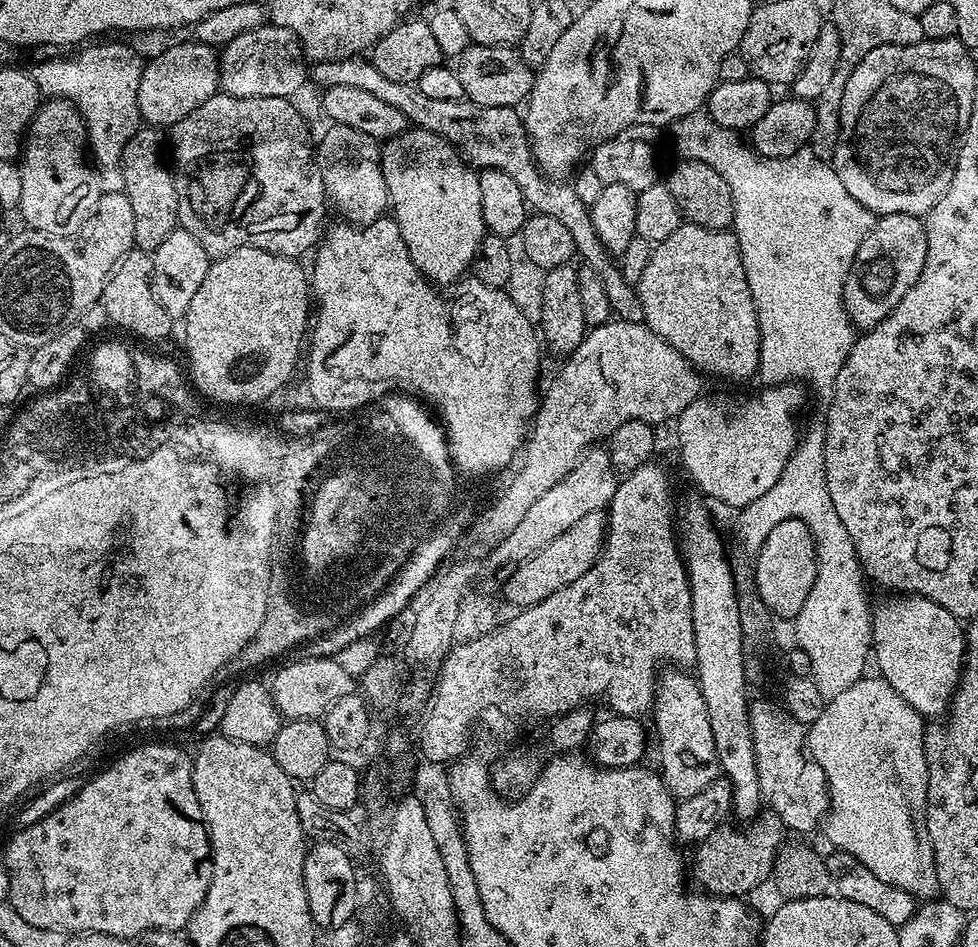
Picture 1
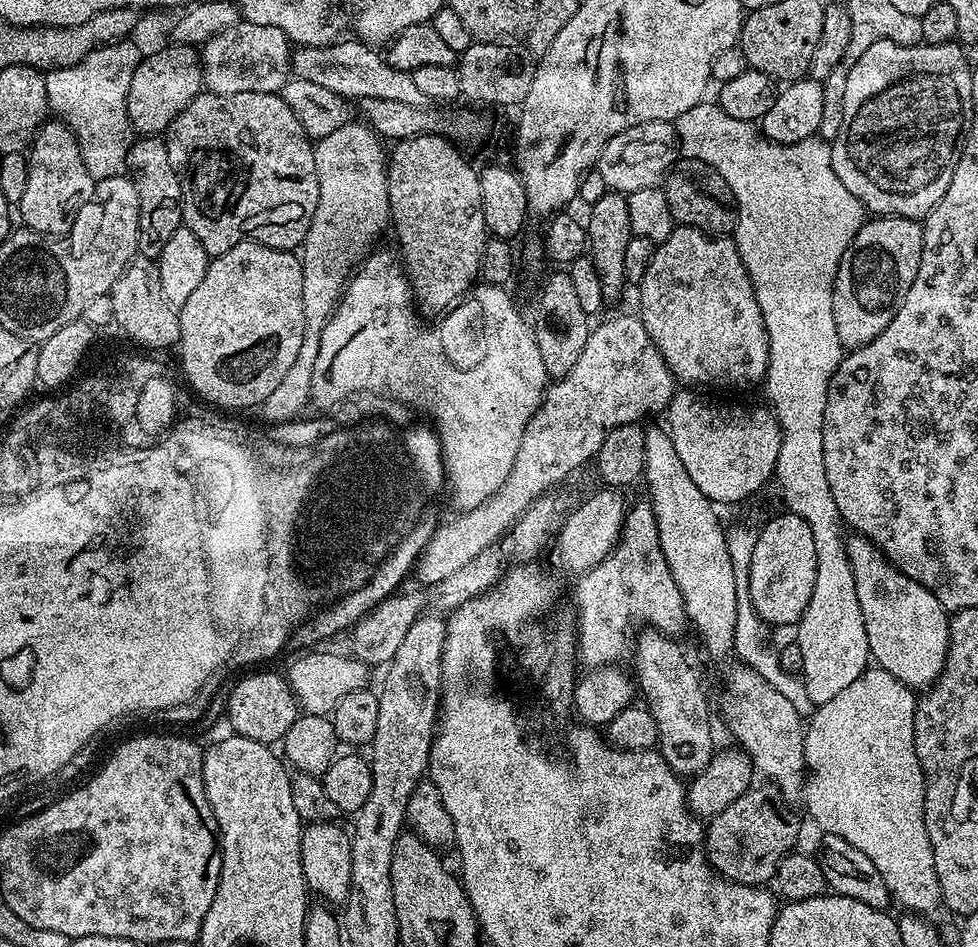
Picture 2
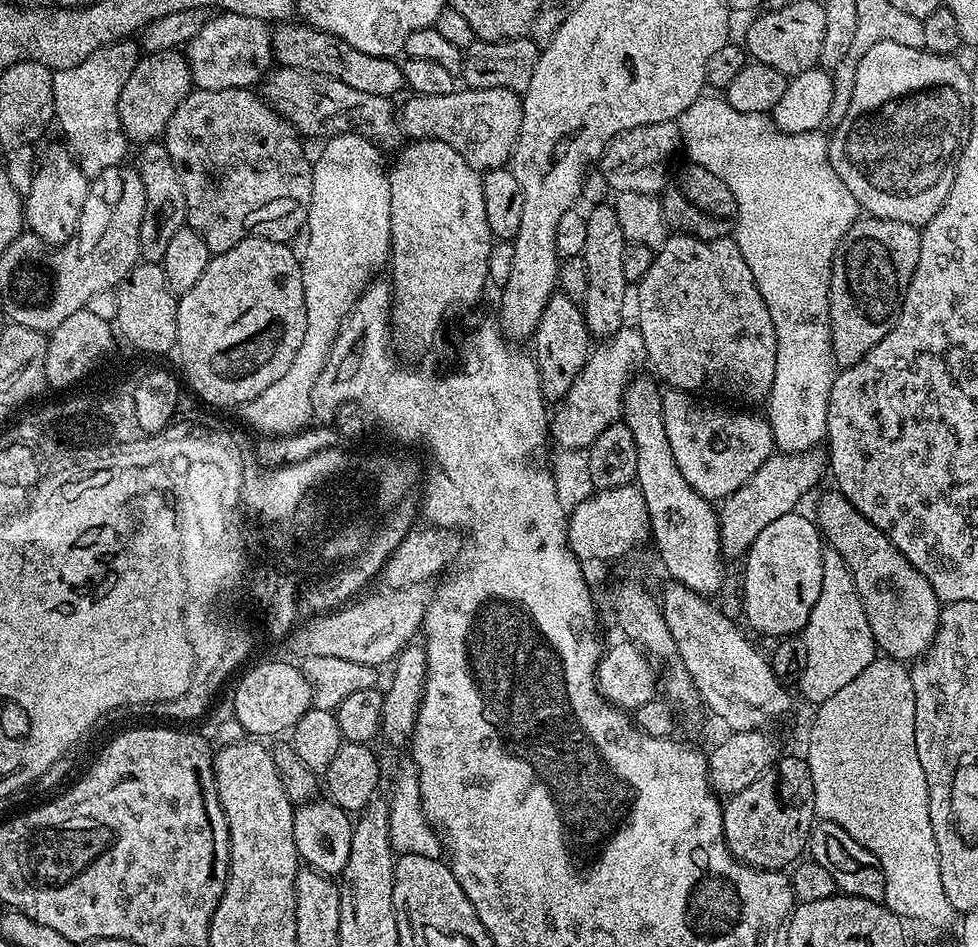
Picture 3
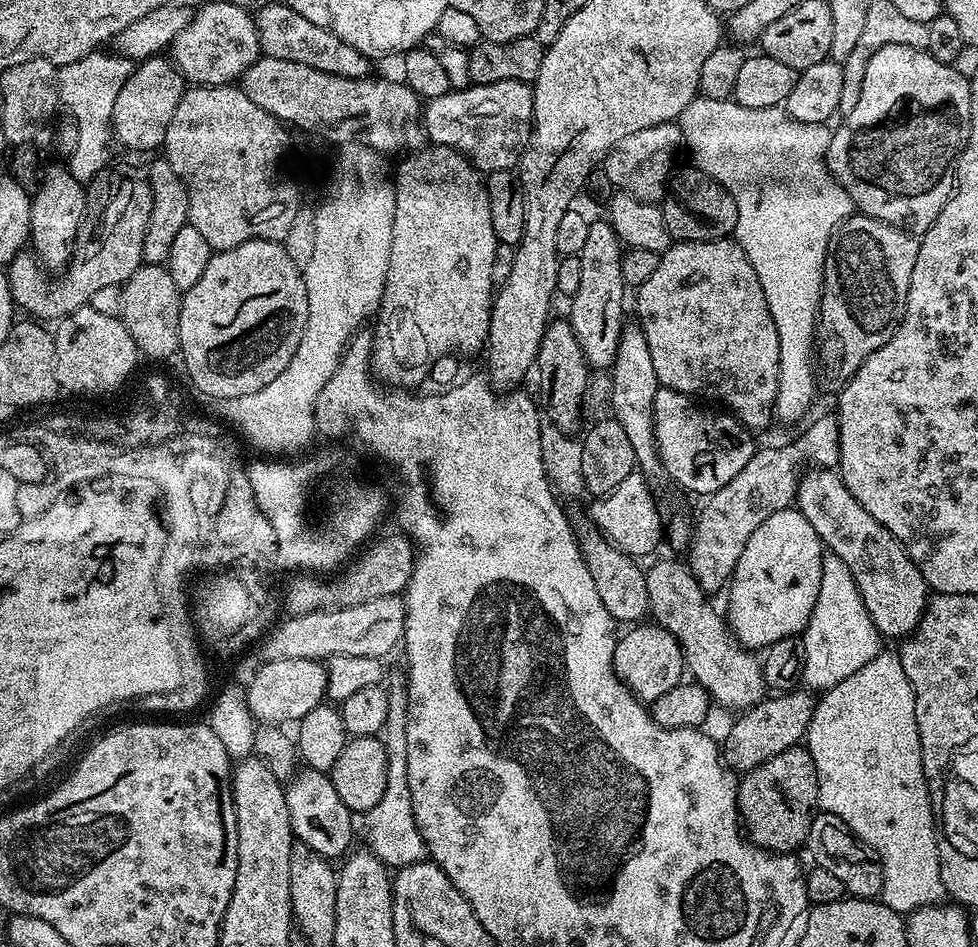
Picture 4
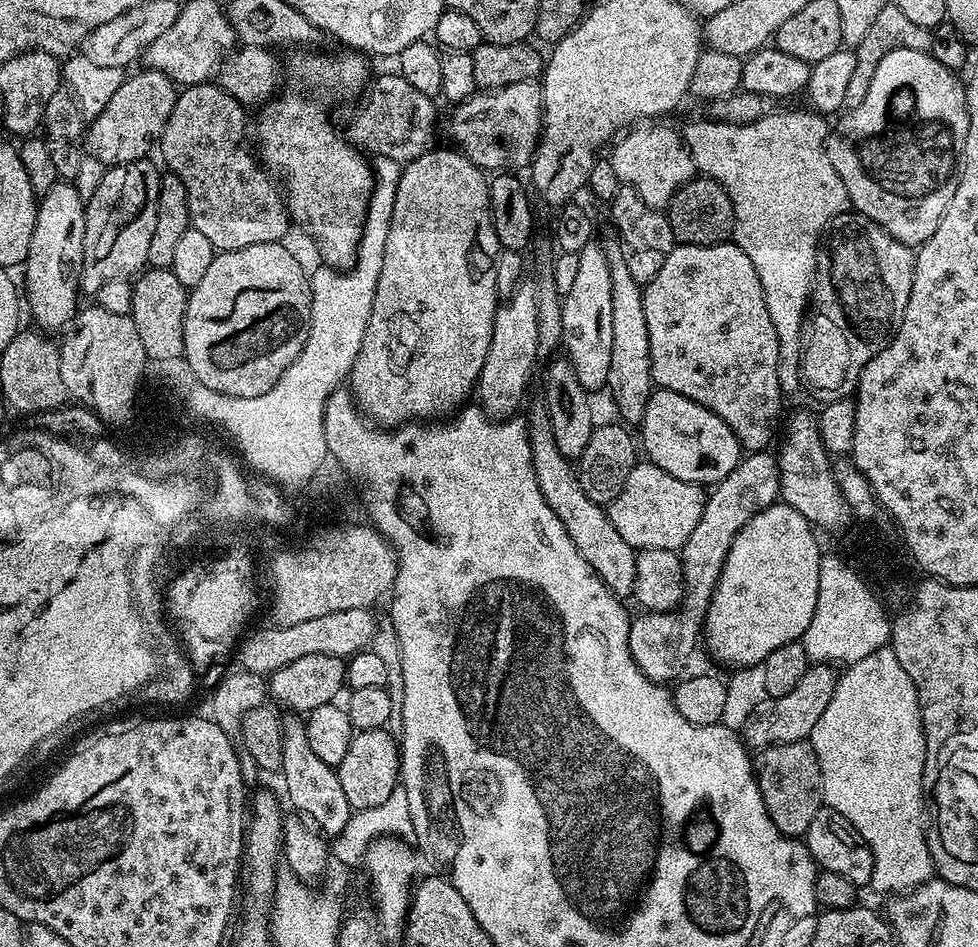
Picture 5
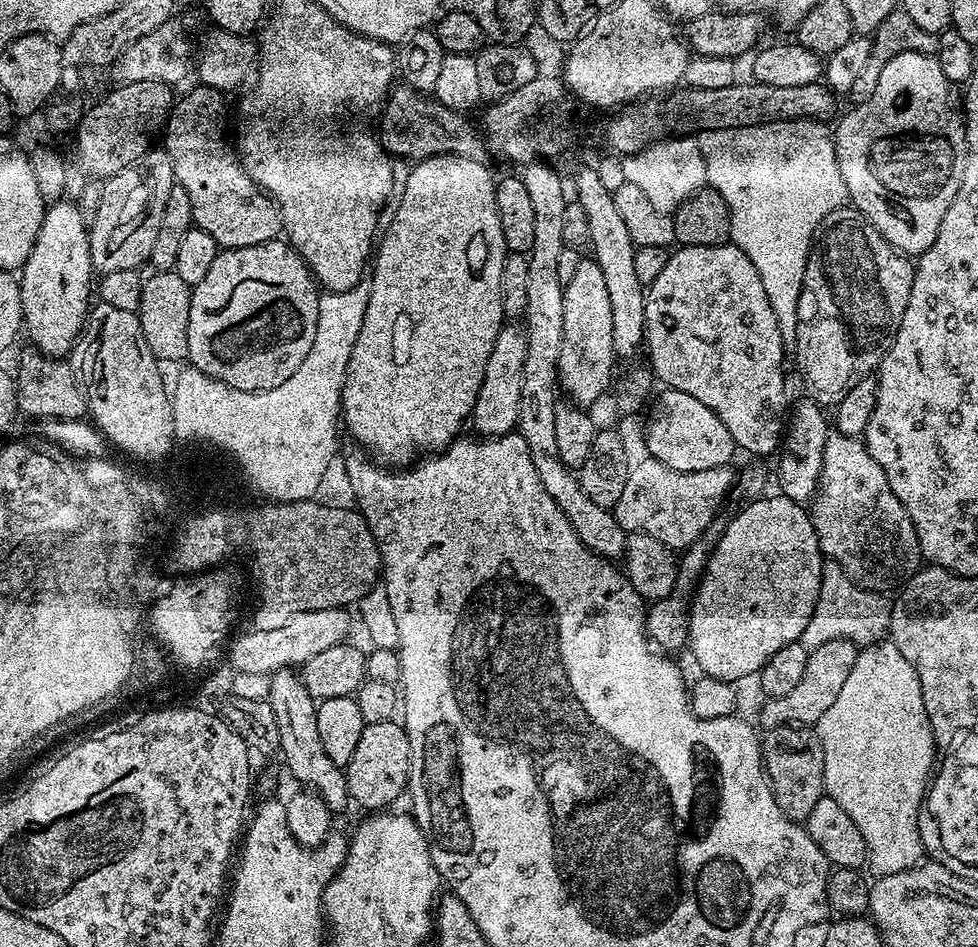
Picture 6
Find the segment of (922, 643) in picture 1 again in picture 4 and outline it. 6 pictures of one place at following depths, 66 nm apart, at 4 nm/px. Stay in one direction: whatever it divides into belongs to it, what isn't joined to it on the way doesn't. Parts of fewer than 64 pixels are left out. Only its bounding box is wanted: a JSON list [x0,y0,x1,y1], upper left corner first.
[795,471,930,637]

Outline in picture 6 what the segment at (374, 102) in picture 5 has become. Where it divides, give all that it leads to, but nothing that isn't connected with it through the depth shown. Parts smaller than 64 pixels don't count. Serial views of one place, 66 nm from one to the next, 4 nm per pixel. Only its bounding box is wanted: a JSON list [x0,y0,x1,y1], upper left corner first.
[378,82,490,162]

